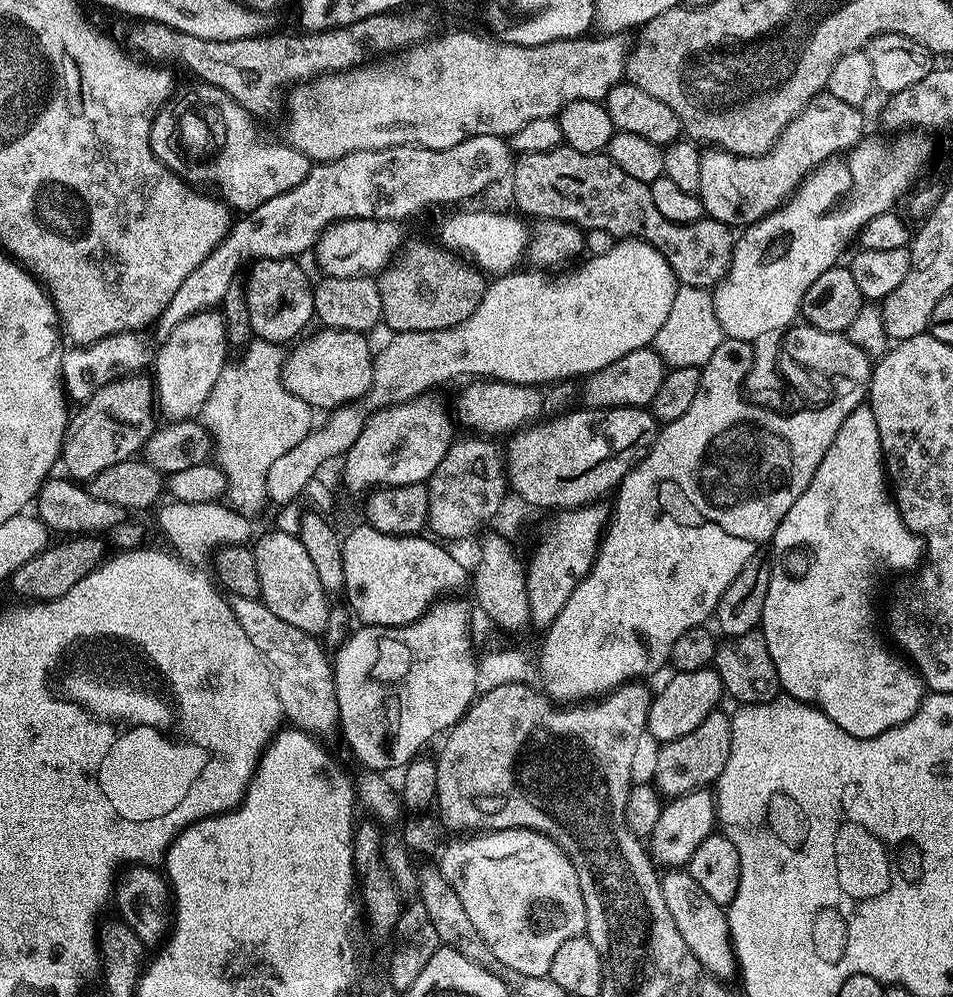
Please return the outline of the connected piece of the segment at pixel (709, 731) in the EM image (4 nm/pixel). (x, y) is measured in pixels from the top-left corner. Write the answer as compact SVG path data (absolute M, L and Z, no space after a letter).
M717 710L711 712L702 722L702 726L698 726L698 730L690 730L690 734L686 734L677 740L670 740L659 745L660 753L656 756L656 777L654 783L660 790L661 797L671 798L674 796L685 796L699 788L708 788L715 785L716 780L722 774L722 770L726 766L726 758L730 758L730 742L732 741L732 718L726 711Z

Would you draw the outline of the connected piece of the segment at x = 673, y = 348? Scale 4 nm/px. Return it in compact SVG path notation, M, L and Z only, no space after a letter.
M680 286L676 290L674 306L670 306L670 314L666 317L666 322L662 322L662 330L656 335L654 347L669 369L700 368L702 362L708 360L714 350L718 350L725 338L718 322L713 293L704 288Z

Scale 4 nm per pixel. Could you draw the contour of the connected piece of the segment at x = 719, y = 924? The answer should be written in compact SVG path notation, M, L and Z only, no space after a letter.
M668 870L661 875L660 885L662 886L662 898L666 898L666 906L670 910L670 915L678 925L678 930L682 934L682 939L686 941L686 946L690 946L690 954L702 962L704 969L712 976L717 976L720 980L731 981L731 976L735 977L738 972L738 961L736 959L736 949L732 947L732 935L728 929L727 911L686 870Z

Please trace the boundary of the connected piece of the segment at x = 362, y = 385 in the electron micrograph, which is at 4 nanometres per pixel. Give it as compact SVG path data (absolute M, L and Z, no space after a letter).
M333 328L319 331L295 345L296 350L284 366L284 385L314 410L333 410L363 401L373 388L374 348L368 345L369 337L363 332L339 332Z

